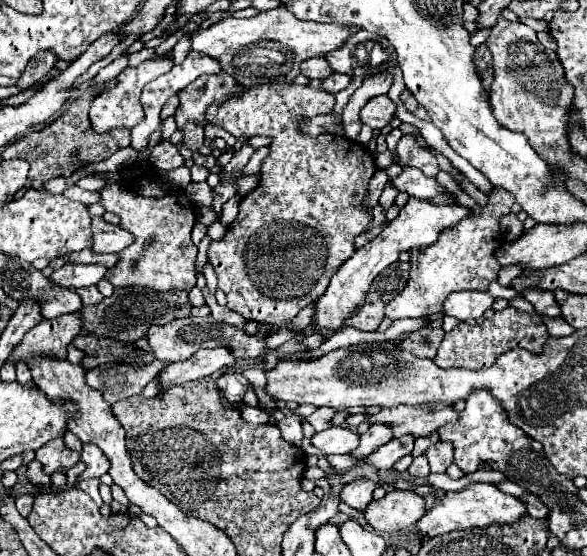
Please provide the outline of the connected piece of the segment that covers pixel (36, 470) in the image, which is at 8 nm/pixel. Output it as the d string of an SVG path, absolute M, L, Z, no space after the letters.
M36 459L29 463L26 476L28 481L33 485L42 485L51 482L51 478L43 471L42 465Z

